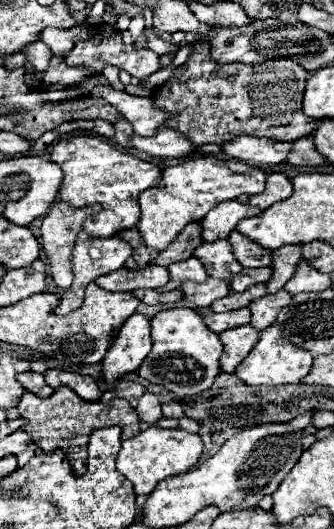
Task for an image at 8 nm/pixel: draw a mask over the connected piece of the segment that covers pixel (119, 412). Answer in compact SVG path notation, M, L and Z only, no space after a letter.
M64 385L58 387L46 399L40 399L34 393L26 391L16 409L18 409L20 417L26 419L26 425L22 429L26 433L32 433L34 443L46 453L54 451L54 449L62 449L76 475L82 475L86 471L86 455L88 455L86 445L88 445L88 437L92 431L120 425L122 439L130 439L140 433L140 419L138 419L134 407L126 399L116 399L108 405L104 405L100 401L84 401L70 387L64 387Z

